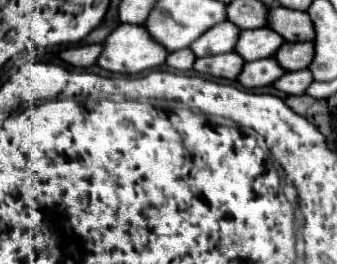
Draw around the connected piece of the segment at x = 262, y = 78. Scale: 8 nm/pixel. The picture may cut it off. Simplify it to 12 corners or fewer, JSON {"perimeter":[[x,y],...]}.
{"perimeter":[[274,58],[246,62],[238,76],[244,88],[262,88],[282,76]]}

